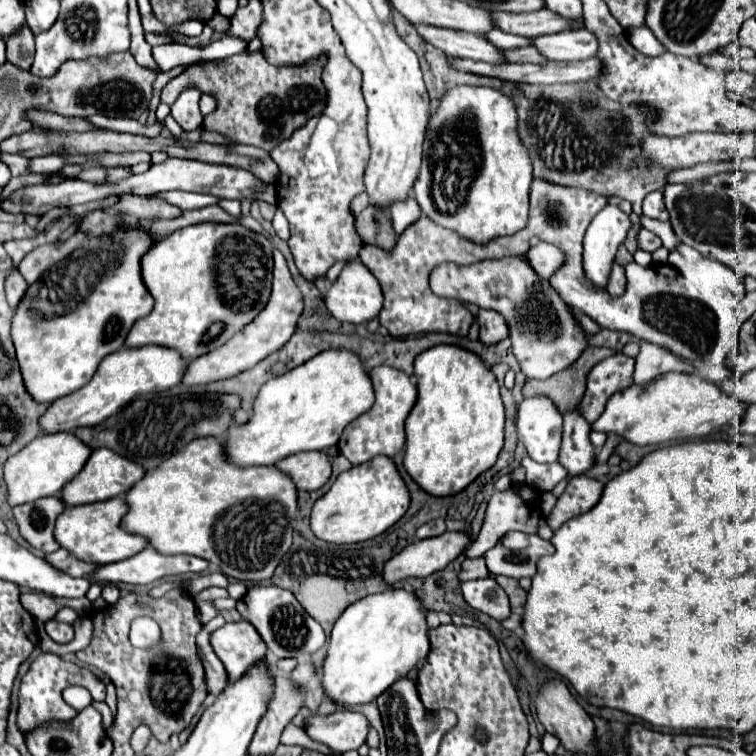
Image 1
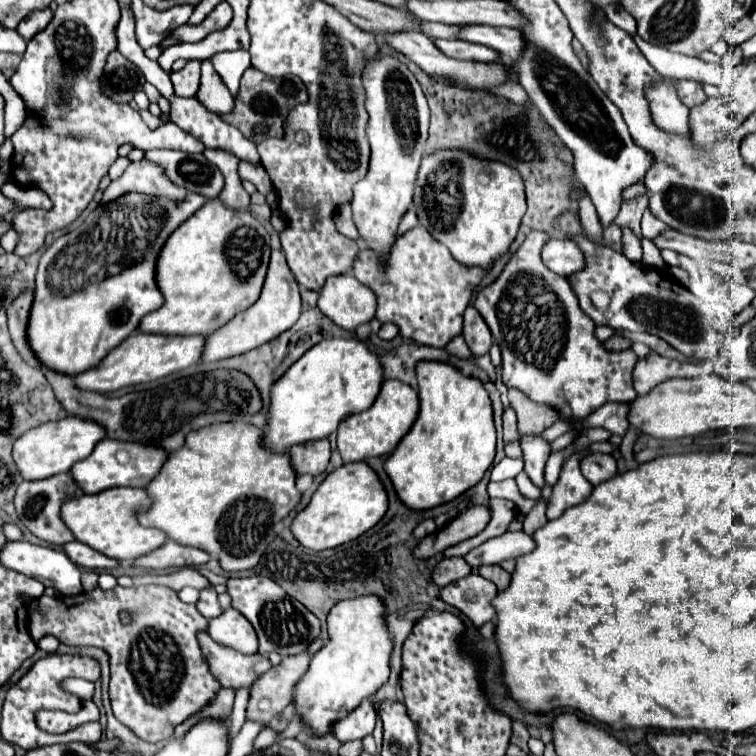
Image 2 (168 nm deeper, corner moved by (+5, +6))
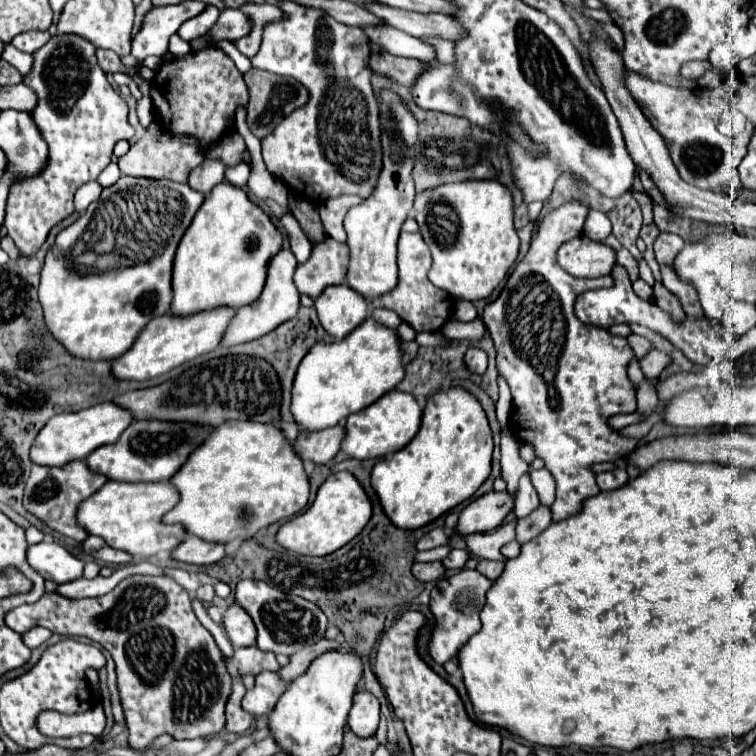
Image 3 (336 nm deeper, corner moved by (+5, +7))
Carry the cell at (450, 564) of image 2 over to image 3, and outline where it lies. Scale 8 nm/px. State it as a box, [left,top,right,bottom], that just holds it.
[411,561,445,583]

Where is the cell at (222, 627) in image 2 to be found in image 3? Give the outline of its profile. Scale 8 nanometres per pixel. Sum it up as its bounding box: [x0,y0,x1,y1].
[223,603,255,647]

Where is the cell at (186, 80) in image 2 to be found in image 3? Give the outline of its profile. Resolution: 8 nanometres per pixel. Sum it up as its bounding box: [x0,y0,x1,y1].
[169,35,191,57]

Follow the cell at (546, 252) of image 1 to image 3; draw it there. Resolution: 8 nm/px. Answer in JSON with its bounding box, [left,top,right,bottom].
[557,235,617,277]

